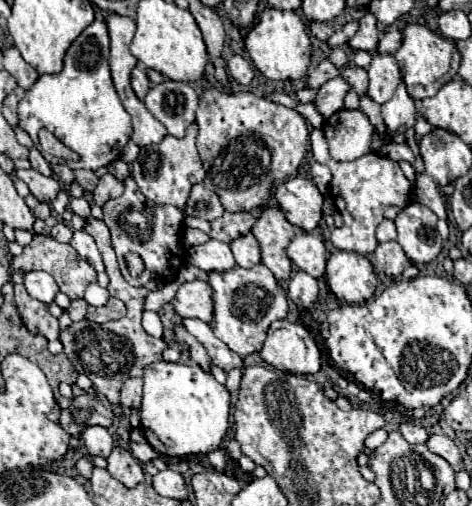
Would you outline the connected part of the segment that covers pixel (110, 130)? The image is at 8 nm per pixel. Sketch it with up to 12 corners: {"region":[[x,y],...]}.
{"region":[[97,16],[63,70],[41,74],[17,108],[39,146],[47,128],[97,170],[131,138]]}

